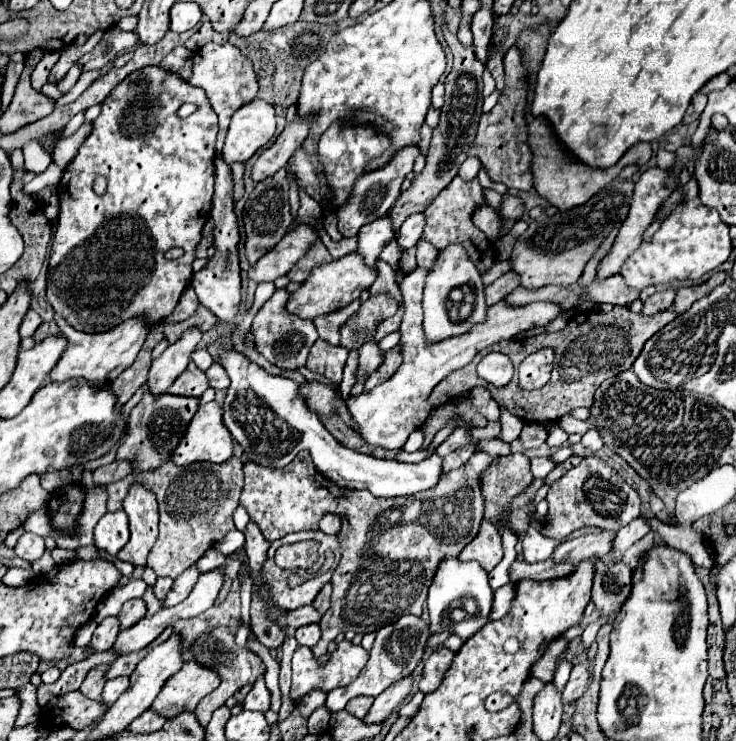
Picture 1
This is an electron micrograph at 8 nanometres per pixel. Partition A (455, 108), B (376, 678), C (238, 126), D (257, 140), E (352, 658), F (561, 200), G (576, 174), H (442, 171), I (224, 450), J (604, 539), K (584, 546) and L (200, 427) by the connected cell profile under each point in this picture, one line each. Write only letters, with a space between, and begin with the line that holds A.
A H
B
C D
E
F G
I L
J K

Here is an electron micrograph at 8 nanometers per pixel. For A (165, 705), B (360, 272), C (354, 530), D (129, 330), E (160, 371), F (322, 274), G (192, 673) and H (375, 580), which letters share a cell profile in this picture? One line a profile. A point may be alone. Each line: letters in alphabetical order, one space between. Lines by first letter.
A G
B F
C H
D
E

